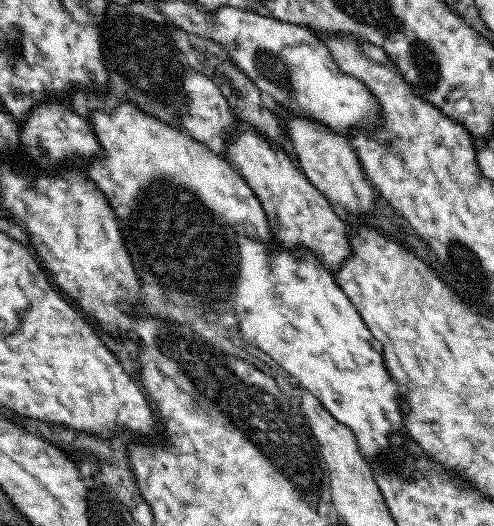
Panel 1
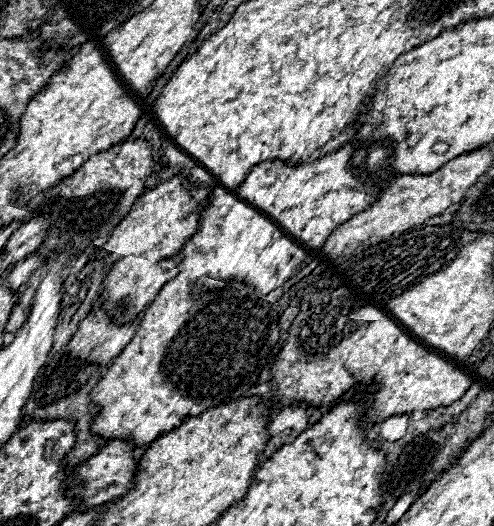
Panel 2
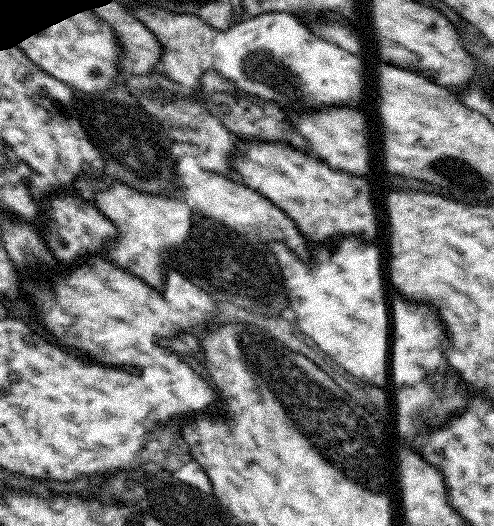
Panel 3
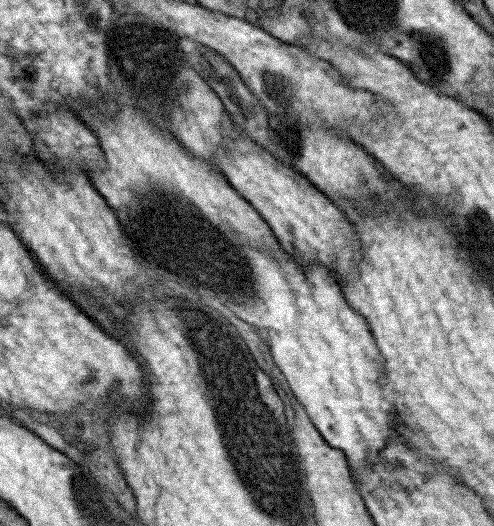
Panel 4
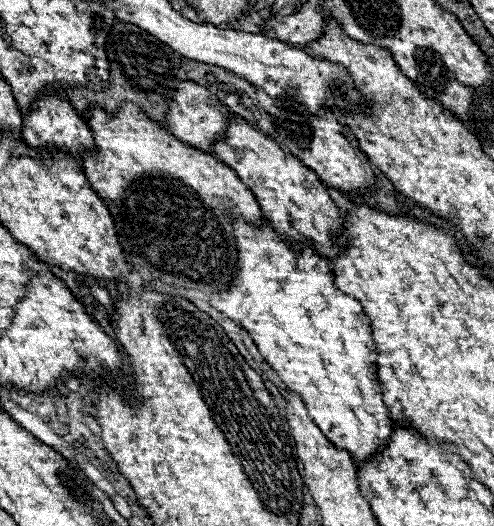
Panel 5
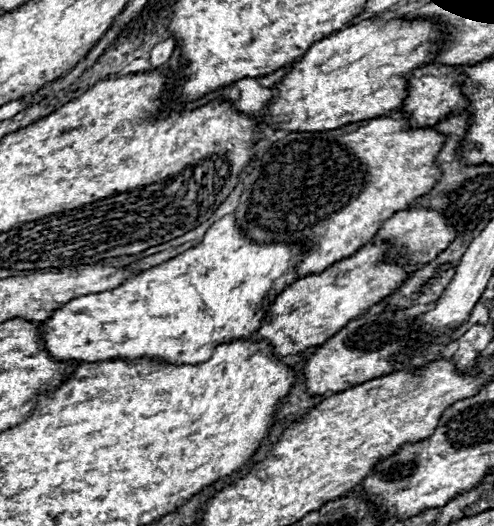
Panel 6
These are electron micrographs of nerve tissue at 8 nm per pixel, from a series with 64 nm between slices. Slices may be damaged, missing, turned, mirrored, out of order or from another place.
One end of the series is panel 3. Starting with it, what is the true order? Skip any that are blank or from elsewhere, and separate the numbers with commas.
3, 1, 4, 5, 6, 2

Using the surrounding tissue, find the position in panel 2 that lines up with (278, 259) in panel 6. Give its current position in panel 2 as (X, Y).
(209, 259)

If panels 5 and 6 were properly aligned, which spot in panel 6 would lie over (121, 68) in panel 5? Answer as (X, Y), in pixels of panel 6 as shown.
(468, 181)

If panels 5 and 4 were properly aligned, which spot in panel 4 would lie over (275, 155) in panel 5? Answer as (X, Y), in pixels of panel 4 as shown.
(265, 161)

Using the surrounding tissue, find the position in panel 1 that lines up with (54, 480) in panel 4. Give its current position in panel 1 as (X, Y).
(68, 492)

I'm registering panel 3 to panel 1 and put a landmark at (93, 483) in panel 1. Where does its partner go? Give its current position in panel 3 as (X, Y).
(130, 506)

